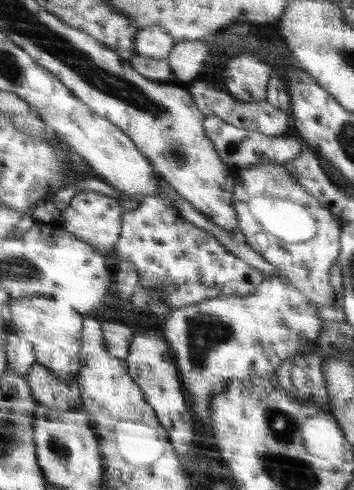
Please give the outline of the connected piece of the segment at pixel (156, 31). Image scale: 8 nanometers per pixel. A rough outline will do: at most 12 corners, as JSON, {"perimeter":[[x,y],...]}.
{"perimeter":[[158,24],[142,27],[134,38],[136,53],[168,59],[170,31]]}

